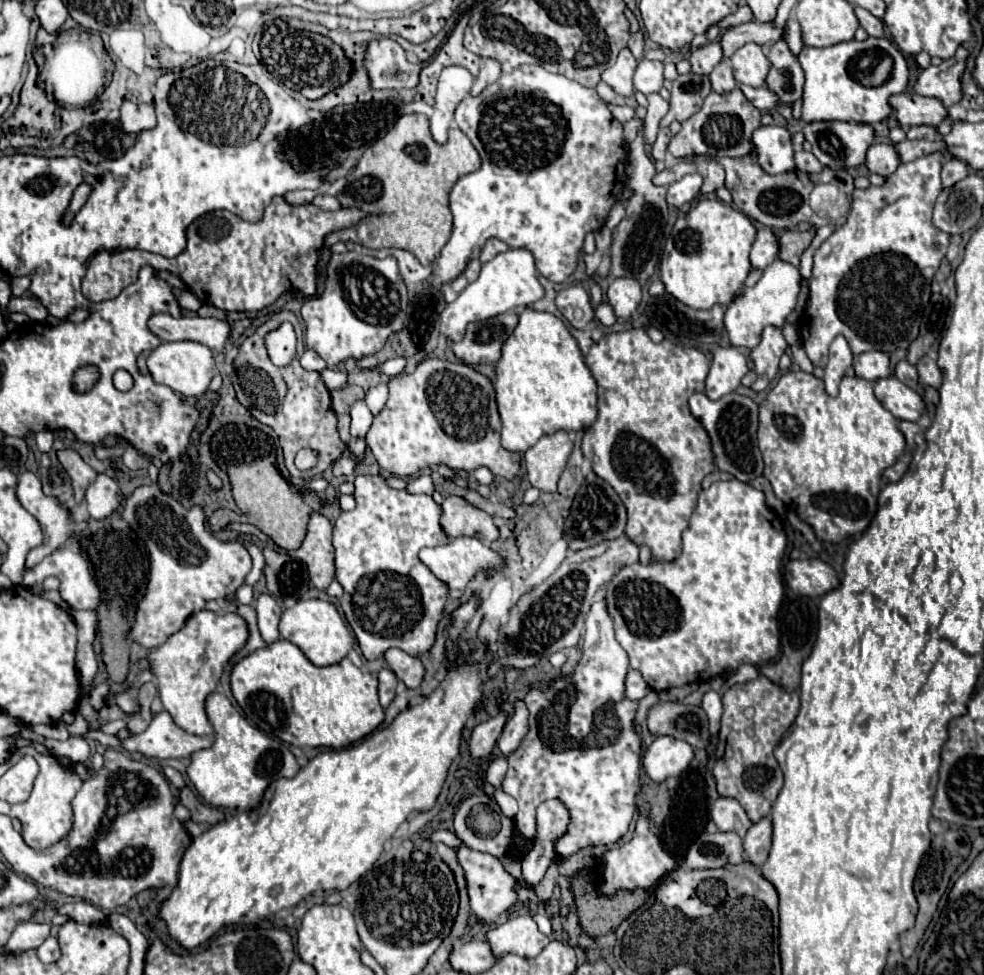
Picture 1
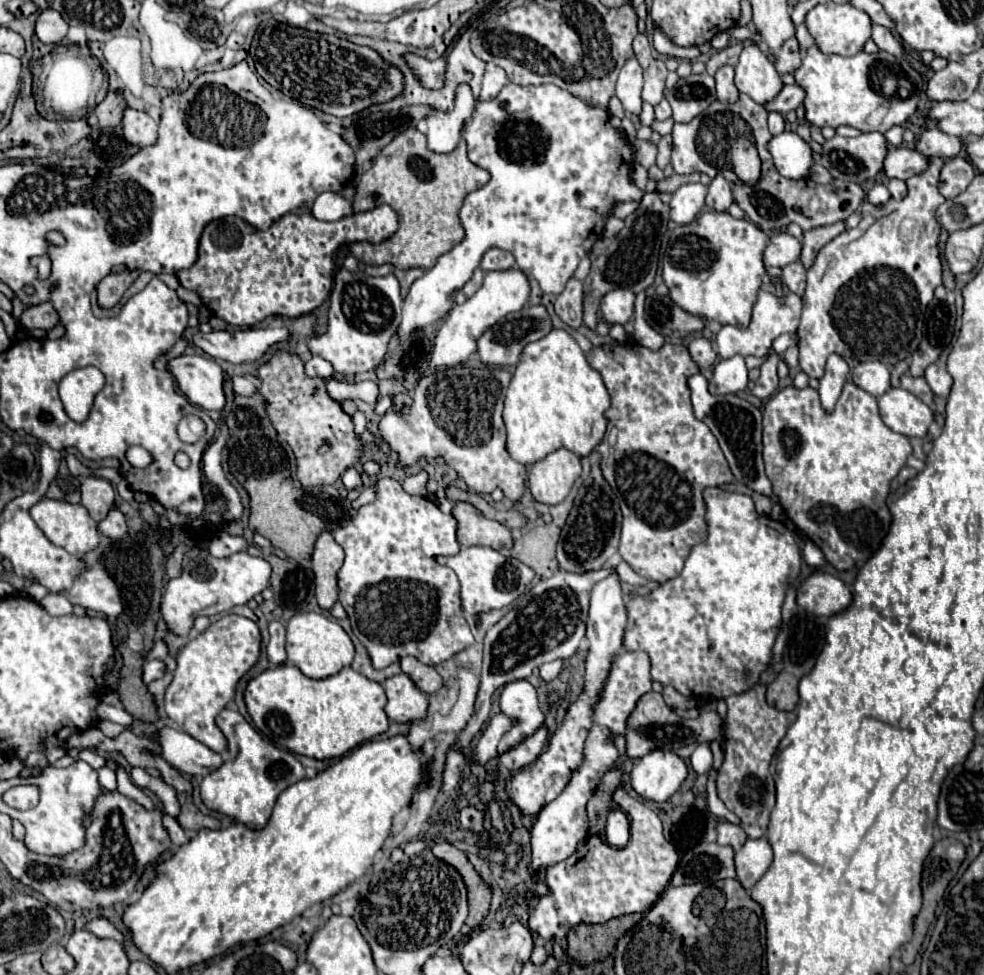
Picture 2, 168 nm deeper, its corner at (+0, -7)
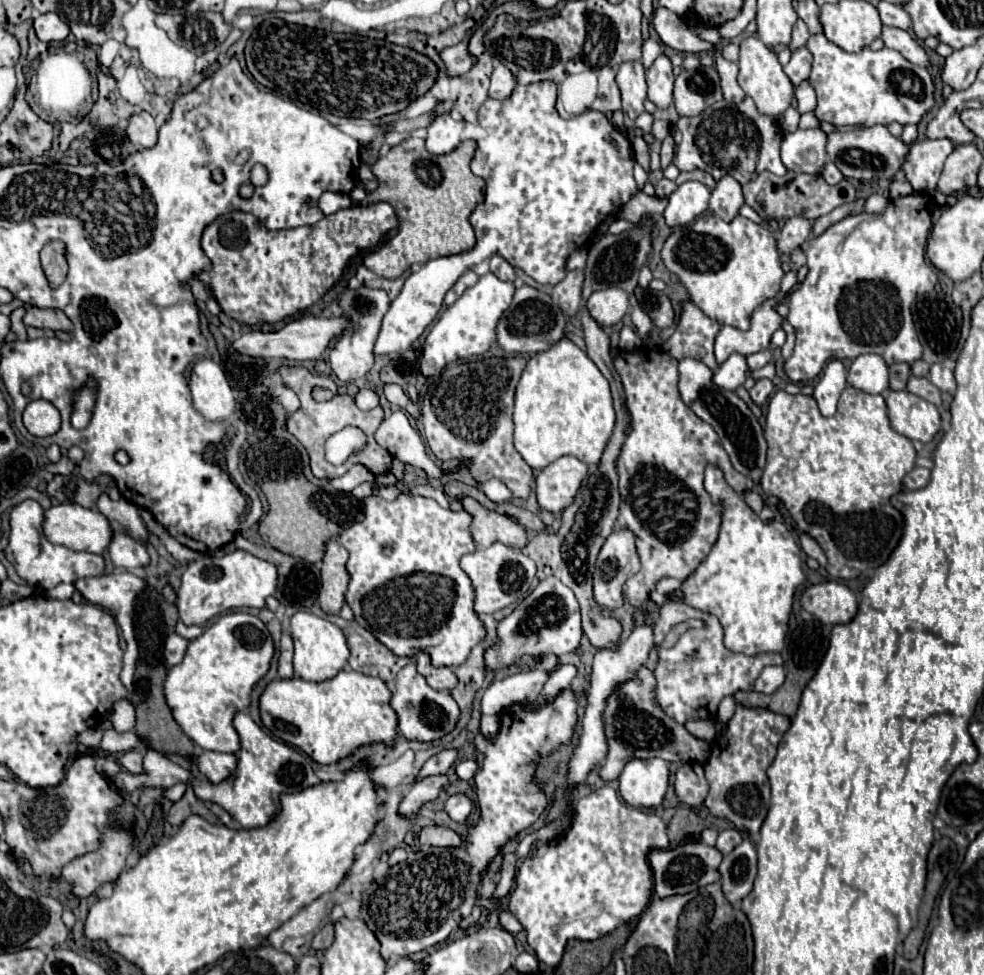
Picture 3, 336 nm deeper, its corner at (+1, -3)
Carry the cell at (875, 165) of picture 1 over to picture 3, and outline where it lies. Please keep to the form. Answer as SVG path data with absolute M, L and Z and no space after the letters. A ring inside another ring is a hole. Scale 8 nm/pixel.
M920 140L908 146L908 154L902 164L902 172L914 190L934 192L944 160L954 150L954 144L942 140Z

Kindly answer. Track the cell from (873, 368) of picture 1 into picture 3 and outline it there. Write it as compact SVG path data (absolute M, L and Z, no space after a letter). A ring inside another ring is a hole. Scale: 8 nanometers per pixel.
M878 354L858 356L848 370L848 384L868 394L888 390L888 366Z

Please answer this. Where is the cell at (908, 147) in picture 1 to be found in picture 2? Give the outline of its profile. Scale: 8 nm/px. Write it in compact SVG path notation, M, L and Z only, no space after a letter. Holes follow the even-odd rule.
M925 130L919 140L917 140L917 146L915 146L921 154L927 154L927 156L939 156L939 158L955 158L961 148L963 148L963 142L961 138L957 136L949 136L941 130Z

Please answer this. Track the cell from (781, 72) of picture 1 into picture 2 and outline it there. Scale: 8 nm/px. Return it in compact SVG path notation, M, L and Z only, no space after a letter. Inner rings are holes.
M789 38L783 48L777 54L775 66L779 70L779 74L787 74L787 72L795 72L801 66L801 48L797 38Z

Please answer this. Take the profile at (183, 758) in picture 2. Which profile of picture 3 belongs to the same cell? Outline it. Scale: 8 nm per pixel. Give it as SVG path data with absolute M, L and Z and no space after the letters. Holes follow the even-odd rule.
M198 750L198 754L190 756L190 762L210 782L222 782L236 768L236 756L234 754L222 754L222 752L212 752L212 750Z

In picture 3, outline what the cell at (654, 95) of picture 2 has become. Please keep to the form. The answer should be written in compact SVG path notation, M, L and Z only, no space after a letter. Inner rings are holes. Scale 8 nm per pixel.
M658 56L654 64L646 70L646 82L648 82L648 100L652 100L658 108L668 108L672 104L672 64L668 56Z

